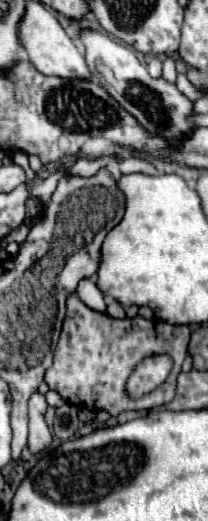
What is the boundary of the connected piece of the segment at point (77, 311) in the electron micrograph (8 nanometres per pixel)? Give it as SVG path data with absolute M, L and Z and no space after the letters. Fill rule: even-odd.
M76 294L68 296L66 302L66 320L62 326L62 336L58 348L54 352L54 364L46 370L46 382L52 390L60 392L60 396L80 408L92 410L108 410L112 416L118 416L124 410L150 410L162 404L168 404L174 398L176 376L188 352L190 328L188 326L172 326L168 322L156 320L148 322L144 318L134 320L116 320L104 312L90 310ZM168 354L174 360L170 376L162 386L142 398L130 398L126 394L126 380L148 356Z

